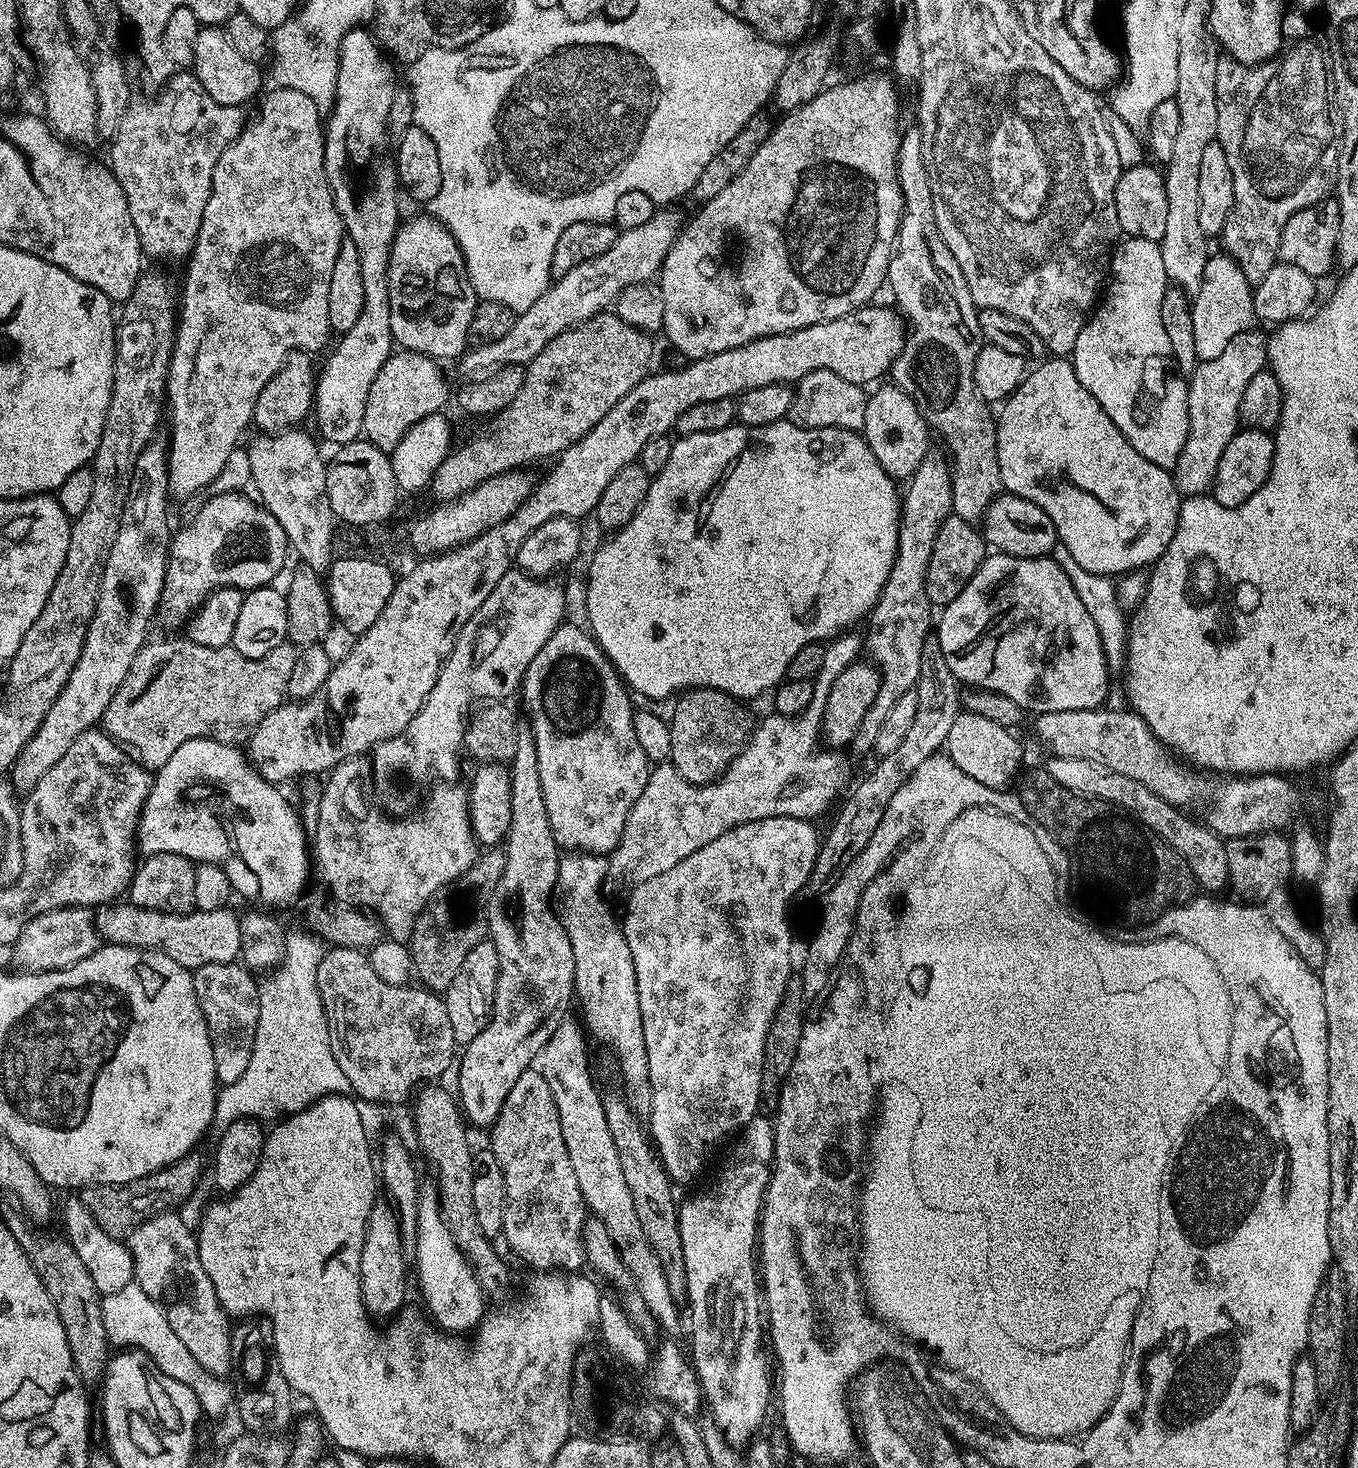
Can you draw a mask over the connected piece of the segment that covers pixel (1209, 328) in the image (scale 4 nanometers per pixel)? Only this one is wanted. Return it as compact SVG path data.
M1227 254L1209 255L1206 270L1202 270L1202 286L1198 294L1191 297L1192 317L1194 318L1194 350L1197 361L1218 358L1238 334L1249 331L1257 323L1252 305L1254 285L1248 281L1238 262Z

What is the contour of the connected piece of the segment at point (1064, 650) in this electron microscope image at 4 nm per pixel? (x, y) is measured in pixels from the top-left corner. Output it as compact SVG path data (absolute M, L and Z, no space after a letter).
M989 555L974 578L966 582L962 594L943 605L941 612L944 613L941 616L939 613L934 635L961 685L1006 694L1028 714L1090 710L1107 701L1104 699L1108 696L1110 673L1098 626L1094 626L1094 618L1082 606L1082 598L1078 598L1078 590L1074 590L1074 582L1070 582L1066 570L1048 556Z

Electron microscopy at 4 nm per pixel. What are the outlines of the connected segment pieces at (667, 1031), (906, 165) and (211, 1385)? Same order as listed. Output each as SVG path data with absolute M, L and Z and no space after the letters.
M775 816L774 818L762 818L754 822L746 822L734 830L722 834L722 838L714 838L714 842L706 842L706 846L702 846L702 850L694 850L694 854L690 854L690 858L682 858L682 862L678 862L678 866L673 866L670 870L664 871L663 874L656 875L655 878L646 878L646 882L642 882L637 888L631 889L627 893L628 909L625 910L624 916L622 912L622 927L626 938L626 946L630 946L630 958L634 962L634 978L638 978L638 1010L642 1010L642 1038L646 1038L648 1091L650 1093L650 1109L652 1108L652 1113L646 1116L646 1120L650 1125L652 1142L656 1146L656 1151L660 1153L660 1161L664 1163L664 1168L667 1170L669 1178L677 1185L688 1184L691 1180L698 1179L703 1174L704 1167L708 1164L708 1159L723 1146L724 1140L730 1139L729 1141L731 1141L761 1111L760 1087L762 1086L762 1062L764 1061L764 1051L766 1050L766 1034L770 1030L770 1022L774 1022L774 1014L782 1002L782 994L786 990L786 982L794 975L794 968L792 968L792 920L788 915L792 912L792 899L804 892L806 882L810 878L810 870L814 870L814 862L818 858L822 836L819 831L816 833L816 826L813 821L794 818L793 816Z
M919 127L903 129L896 155L896 169L904 209L900 215L900 228L896 232L896 246L888 263L886 284L889 289L892 287L895 307L906 321L906 335L902 350L892 363L890 380L913 400L929 429L935 435L937 432L944 443L942 448L952 471L952 515L976 524L983 521L990 502L1001 495L1004 486L998 470L997 417L988 409L991 408L989 401L982 398L974 382L974 362L982 347L980 313L974 298L970 298L970 290L958 262L954 262L950 254L950 246L946 246L946 242L942 242L942 234L938 234L938 222L934 218L934 190L930 190L930 174L922 154Z
M130 1282L114 1294L103 1294L100 1297L102 1306L102 1326L106 1326L106 1338L109 1345L119 1346L121 1349L129 1349L135 1346L144 1352L158 1366L162 1374L166 1374L169 1380L182 1382L182 1386L190 1386L192 1397L198 1398L200 1411L212 1423L212 1432L220 1446L226 1446L234 1442L234 1438L244 1435L246 1431L246 1418L240 1412L237 1397L232 1396L232 1388L221 1377L210 1374L195 1360L194 1354L185 1346L178 1334L168 1321L167 1311L162 1307L161 1301L150 1298L142 1286Z

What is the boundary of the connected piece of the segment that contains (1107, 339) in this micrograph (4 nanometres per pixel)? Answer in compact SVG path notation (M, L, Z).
M1146 238L1121 239L1110 257L1106 295L1082 326L1070 359L1078 374L1078 382L1082 382L1082 386L1094 394L1098 406L1110 414L1110 422L1122 430L1126 442L1130 442L1130 446L1134 446L1142 458L1171 469L1174 454L1179 454L1182 446L1186 446L1188 380L1181 375L1172 359L1170 338L1166 338L1166 326L1162 326L1162 298L1168 287L1170 281L1166 266L1162 266L1159 243Z

